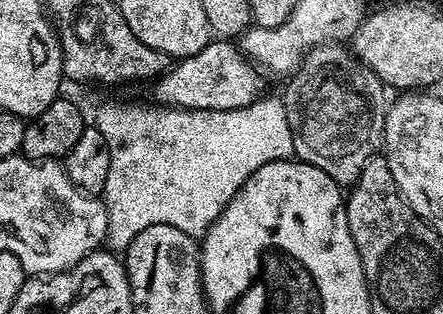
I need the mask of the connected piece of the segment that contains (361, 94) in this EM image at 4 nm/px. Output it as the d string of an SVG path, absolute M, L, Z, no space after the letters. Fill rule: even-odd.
M334 43L310 50L285 82L286 94L280 97L292 131L294 157L320 167L339 187L353 185L364 163L379 152L384 120L380 109L378 113L378 78L346 53Z

